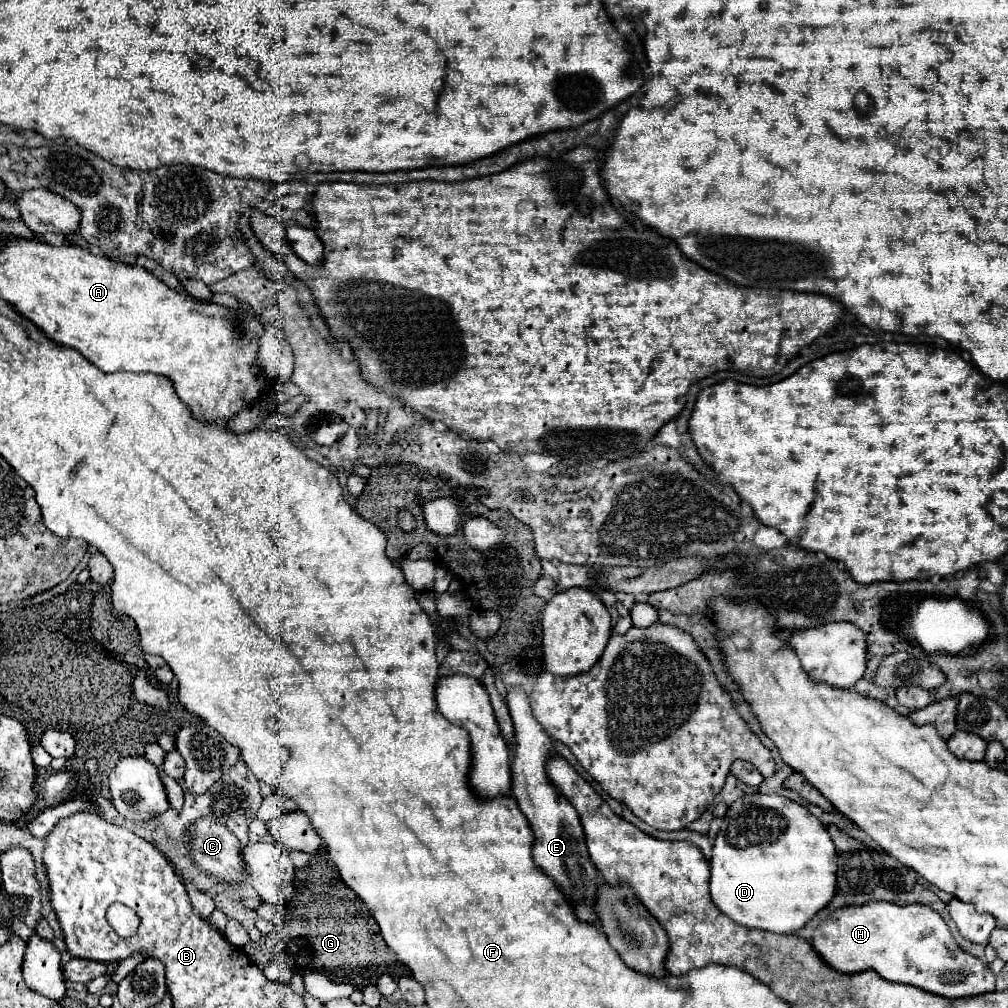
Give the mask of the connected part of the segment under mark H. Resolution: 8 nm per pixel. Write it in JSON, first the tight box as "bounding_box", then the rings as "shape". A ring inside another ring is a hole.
{"bounding_box":[811,902,995,998],"shape":[[[891,902],[845,906],[819,924],[811,944],[839,972],[873,968],[889,982],[903,982],[947,998],[965,998],[995,990],[995,976],[987,964],[963,952],[945,920],[929,906],[897,906]]]}

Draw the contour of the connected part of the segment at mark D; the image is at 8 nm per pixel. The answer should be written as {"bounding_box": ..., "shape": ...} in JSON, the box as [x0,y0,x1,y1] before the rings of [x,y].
{"bounding_box":[711,794,837,934],"shape":[[[749,794],[729,806],[711,856],[711,898],[723,914],[747,928],[797,934],[835,896],[837,858],[827,828],[805,806],[785,796]]]}

